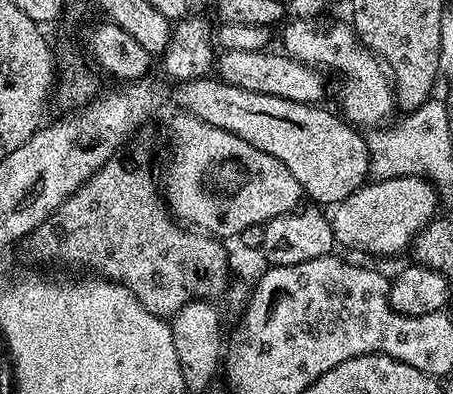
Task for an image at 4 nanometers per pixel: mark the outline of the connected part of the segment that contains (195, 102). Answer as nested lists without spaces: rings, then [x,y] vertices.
[[[217,78],[183,80],[175,88],[178,89],[174,100],[185,115],[228,130],[228,134],[236,134],[236,138],[244,138],[244,142],[256,146],[256,150],[264,150],[264,154],[272,154],[272,158],[284,162],[292,178],[300,182],[303,193],[309,199],[311,196],[315,205],[339,204],[367,183],[370,151],[366,136],[341,115],[333,116],[322,108],[326,106],[288,102],[288,98],[240,90]]]

